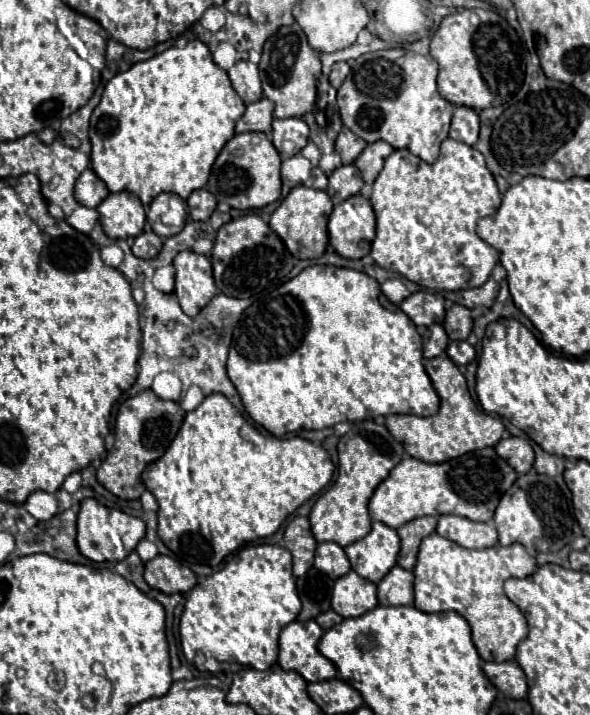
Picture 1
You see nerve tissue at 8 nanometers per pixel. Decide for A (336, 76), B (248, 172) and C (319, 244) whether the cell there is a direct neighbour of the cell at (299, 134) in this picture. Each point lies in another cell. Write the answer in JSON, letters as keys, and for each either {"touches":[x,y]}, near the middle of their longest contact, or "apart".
{"A":"apart","B":{"touches":[275,148]},"C":"apart"}

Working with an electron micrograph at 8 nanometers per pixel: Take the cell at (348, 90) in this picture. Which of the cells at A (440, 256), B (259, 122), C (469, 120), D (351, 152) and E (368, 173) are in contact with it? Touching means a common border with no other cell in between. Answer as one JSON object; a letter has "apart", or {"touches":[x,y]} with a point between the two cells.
{"A":{"touches":[420,157]},"B":"apart","C":{"touches":[450,121]},"D":{"touches":[356,134]},"E":{"touches":[384,141]}}

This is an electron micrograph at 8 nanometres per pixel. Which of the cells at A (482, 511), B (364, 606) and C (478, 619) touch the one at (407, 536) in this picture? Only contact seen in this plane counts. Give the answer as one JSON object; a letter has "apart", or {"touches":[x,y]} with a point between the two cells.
{"A":{"touches":[417,517]},"B":"apart","C":{"touches":[418,548]}}

